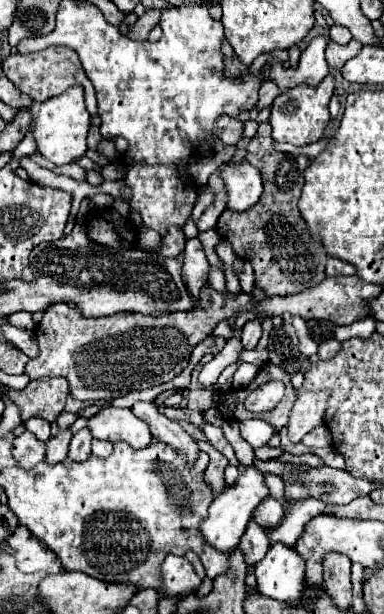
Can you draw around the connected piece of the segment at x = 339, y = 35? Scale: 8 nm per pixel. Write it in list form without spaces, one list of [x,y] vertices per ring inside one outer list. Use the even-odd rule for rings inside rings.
[[[336,24],[328,28],[328,34],[332,41],[341,45],[349,43],[352,39],[352,35],[347,28]]]

